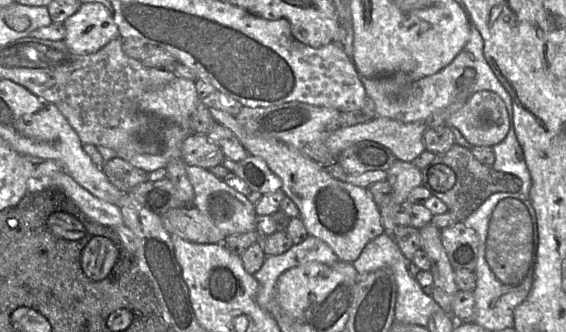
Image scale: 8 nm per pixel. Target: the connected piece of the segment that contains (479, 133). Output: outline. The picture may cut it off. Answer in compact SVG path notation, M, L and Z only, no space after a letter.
M492 91L472 94L445 124L459 130L473 147L493 147L502 142L509 132L506 106Z

